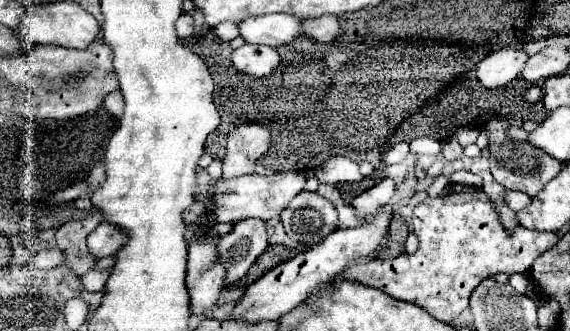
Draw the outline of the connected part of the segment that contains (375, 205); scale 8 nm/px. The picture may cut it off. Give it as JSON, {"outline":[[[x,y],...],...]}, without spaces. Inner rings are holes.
{"outline":[[[383,179],[383,181],[377,183],[373,189],[367,189],[367,191],[363,191],[361,195],[357,195],[357,197],[351,201],[351,205],[353,205],[353,209],[355,209],[355,217],[363,219],[363,217],[379,211],[383,205],[389,203],[393,191],[395,191],[393,179]]]}

